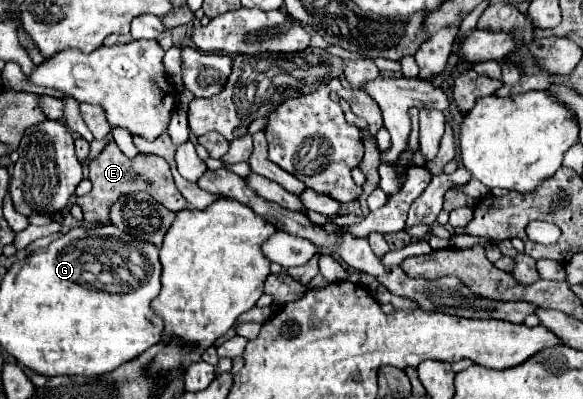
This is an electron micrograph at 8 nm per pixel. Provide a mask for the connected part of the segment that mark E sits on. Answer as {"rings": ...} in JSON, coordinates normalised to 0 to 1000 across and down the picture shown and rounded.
{"rings":[[[189,351],[182,371],[172,381],[172,391],[154,406],[154,456],[158,456],[154,486],[134,496],[134,516],[144,531],[144,551],[154,566],[185,561],[192,511],[199,511],[209,486],[220,486],[230,476],[250,476],[268,506],[274,506],[295,531],[309,531],[322,521],[322,506],[316,506],[316,491],[302,476],[292,416],[288,406],[281,406],[281,396],[268,396],[261,386],[237,386],[233,396],[220,396],[213,381],[206,381],[196,351]]]}

